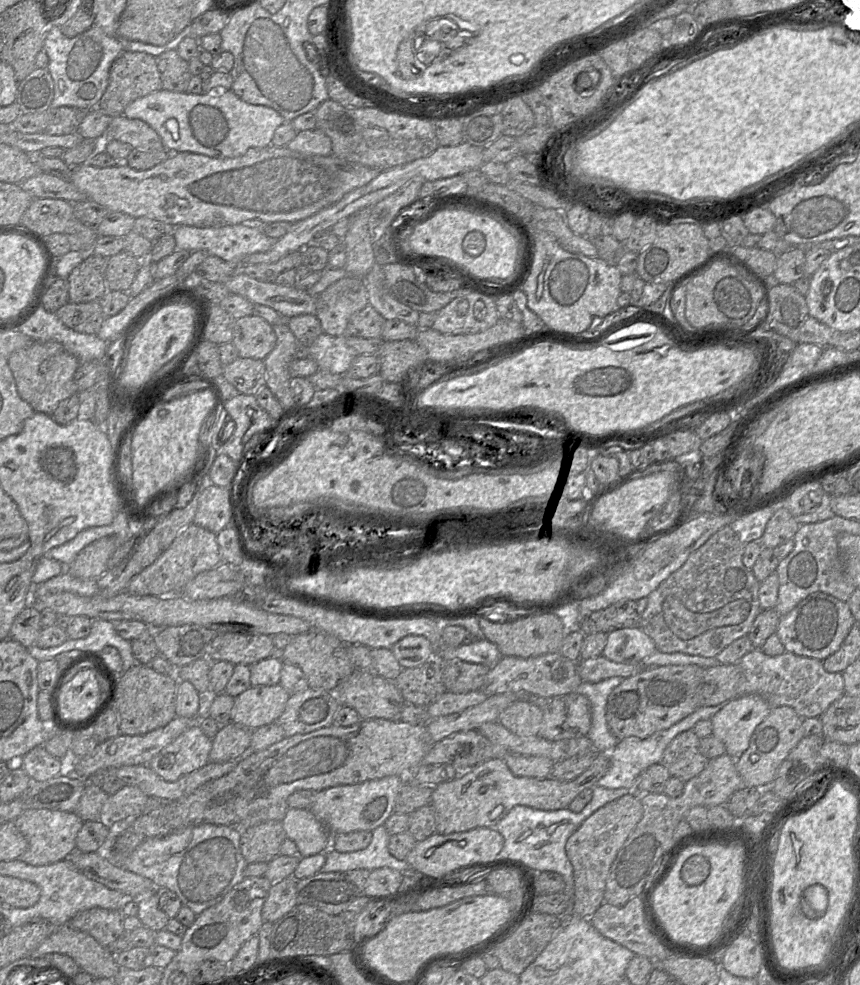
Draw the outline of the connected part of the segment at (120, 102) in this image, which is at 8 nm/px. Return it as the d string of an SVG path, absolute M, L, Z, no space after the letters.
M124 51L110 67L108 86L97 109L111 117L123 115L124 109L132 101L161 89L162 81L156 57L146 52Z

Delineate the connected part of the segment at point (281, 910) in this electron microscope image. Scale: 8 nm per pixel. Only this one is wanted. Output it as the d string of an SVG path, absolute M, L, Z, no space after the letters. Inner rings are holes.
M292 876L273 882L263 905L263 920L273 923L297 904L296 880Z

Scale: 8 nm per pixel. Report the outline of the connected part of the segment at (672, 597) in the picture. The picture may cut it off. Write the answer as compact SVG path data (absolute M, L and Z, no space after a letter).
M725 526L692 552L678 570L650 593L640 628L654 640L657 651L716 657L732 642L750 632L755 618L762 610L758 597L761 582L743 563L746 544L734 529Z

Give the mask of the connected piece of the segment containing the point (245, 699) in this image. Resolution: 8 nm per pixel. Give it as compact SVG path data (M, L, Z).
M280 684L252 686L235 697L232 722L249 729L276 722L290 693Z

